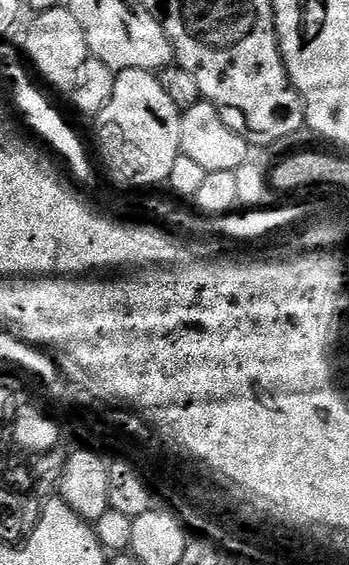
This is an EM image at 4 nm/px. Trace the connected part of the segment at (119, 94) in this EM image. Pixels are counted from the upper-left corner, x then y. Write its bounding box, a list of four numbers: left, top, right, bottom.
[94,69,182,189]

